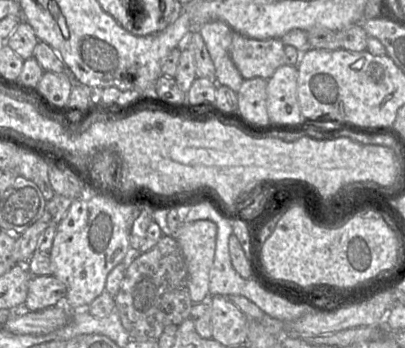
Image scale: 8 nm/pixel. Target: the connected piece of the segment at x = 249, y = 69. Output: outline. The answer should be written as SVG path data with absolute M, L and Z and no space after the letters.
M234 33L230 46L230 57L244 79L269 79L274 72L285 65L285 45L280 39L255 40Z

